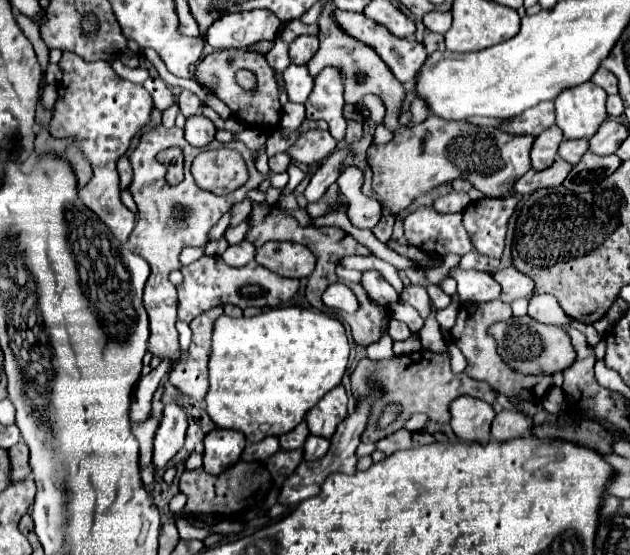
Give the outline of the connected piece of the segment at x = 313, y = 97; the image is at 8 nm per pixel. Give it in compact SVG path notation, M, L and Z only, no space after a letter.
M324 68L314 82L314 90L306 100L308 120L326 120L334 140L344 140L346 120L342 116L344 78L338 68Z

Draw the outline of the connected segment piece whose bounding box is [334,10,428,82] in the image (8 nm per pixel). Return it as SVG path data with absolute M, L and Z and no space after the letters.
M338 12L334 14L334 18L338 20L340 28L344 32L350 32L350 36L362 40L364 44L370 44L372 48L376 48L376 52L380 54L380 58L388 64L388 68L392 70L392 74L400 80L400 82L412 82L414 76L418 74L418 68L424 64L424 60L428 58L426 46L424 42L418 42L416 38L398 38L394 36L388 28L382 28L382 24L370 20L364 14L356 14L356 12Z

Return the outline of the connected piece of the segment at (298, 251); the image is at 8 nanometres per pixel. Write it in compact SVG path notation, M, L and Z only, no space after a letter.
M266 242L256 250L256 262L284 278L308 278L316 266L314 254L294 242Z

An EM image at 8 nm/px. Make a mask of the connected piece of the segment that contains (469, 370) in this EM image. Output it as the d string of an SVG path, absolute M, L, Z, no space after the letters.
M494 300L494 302L486 302L486 304L462 304L456 324L450 330L454 344L460 348L460 352L464 354L468 366L466 366L466 374L474 380L484 380L490 386L494 386L500 394L508 396L508 398L518 398L518 400L532 400L532 402L540 402L546 394L546 390L552 386L552 376L522 376L520 372L514 372L512 368L506 368L506 364L502 364L502 358L496 352L496 342L492 336L488 336L488 328L500 320L508 320L512 316L510 304L502 302L502 300Z

